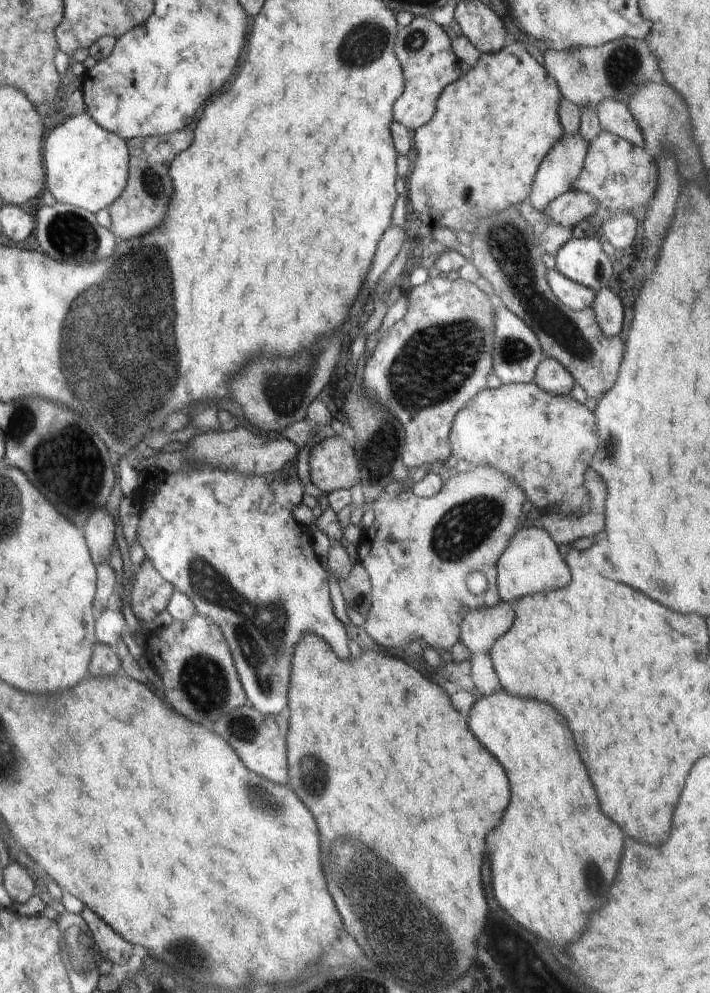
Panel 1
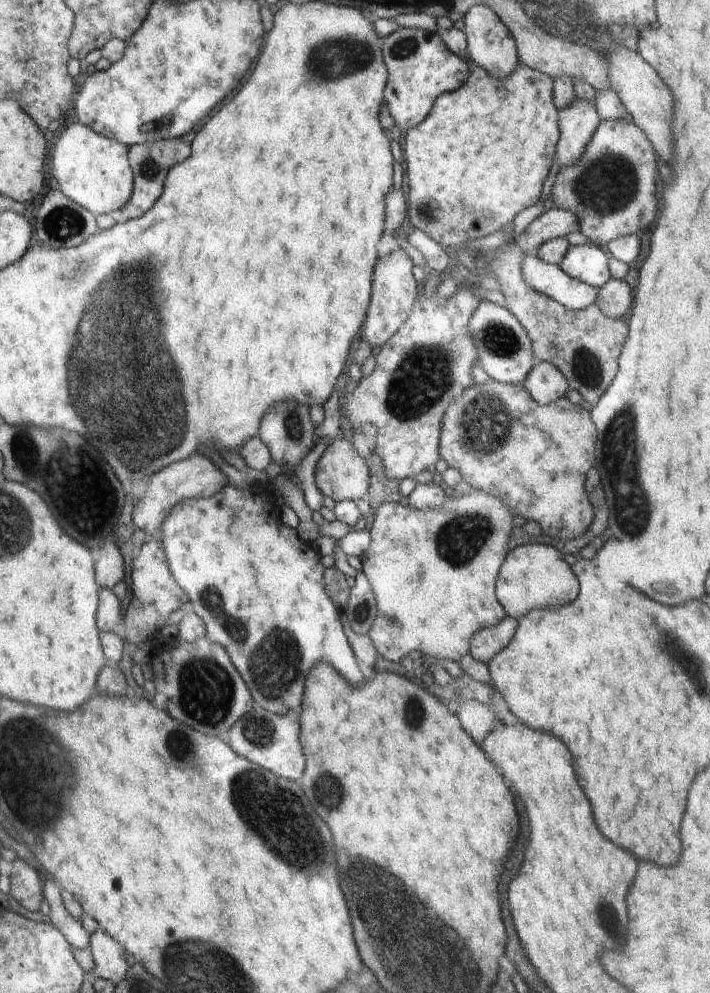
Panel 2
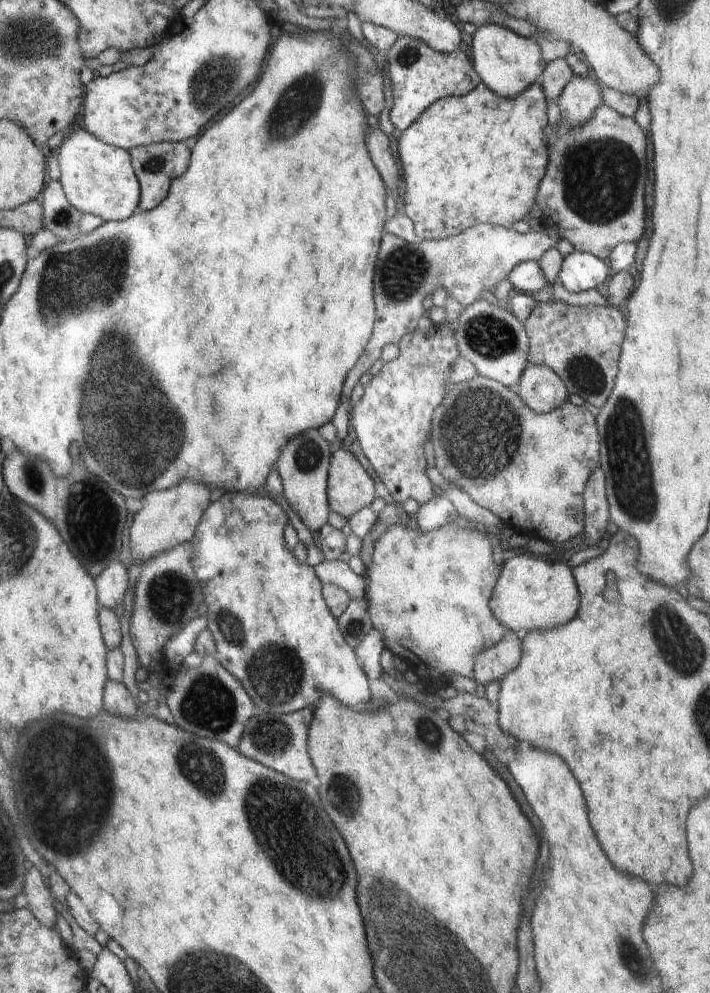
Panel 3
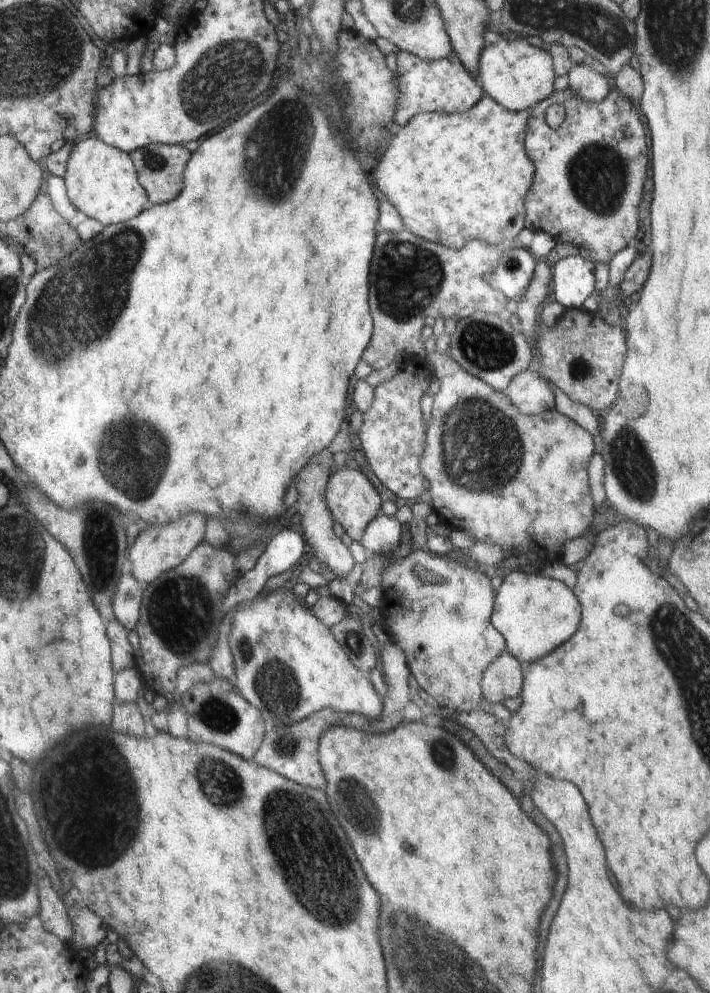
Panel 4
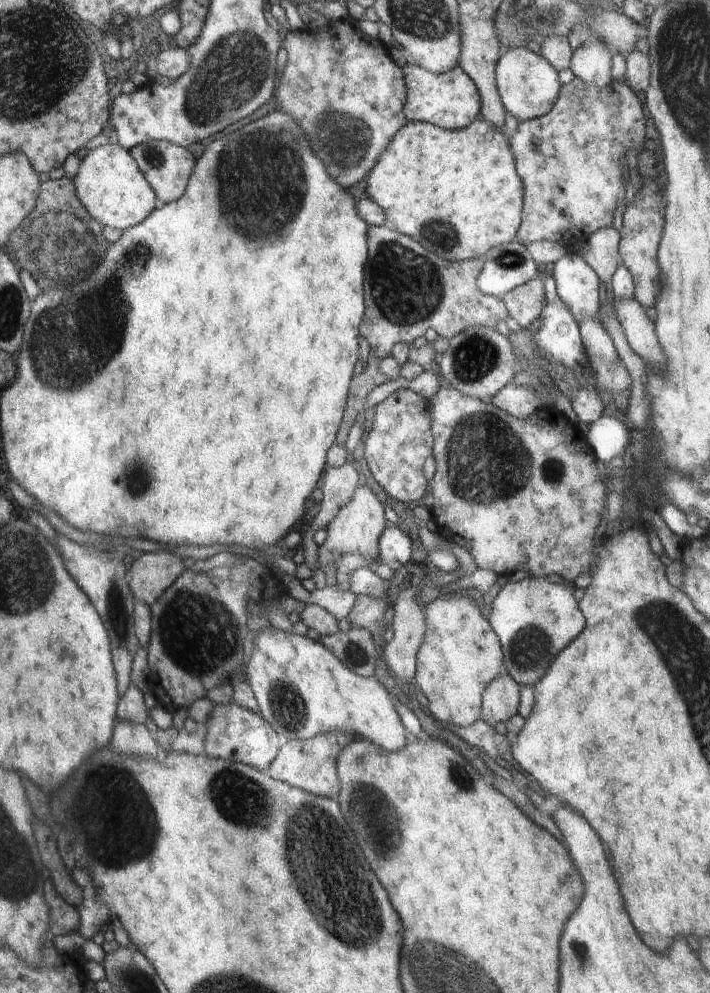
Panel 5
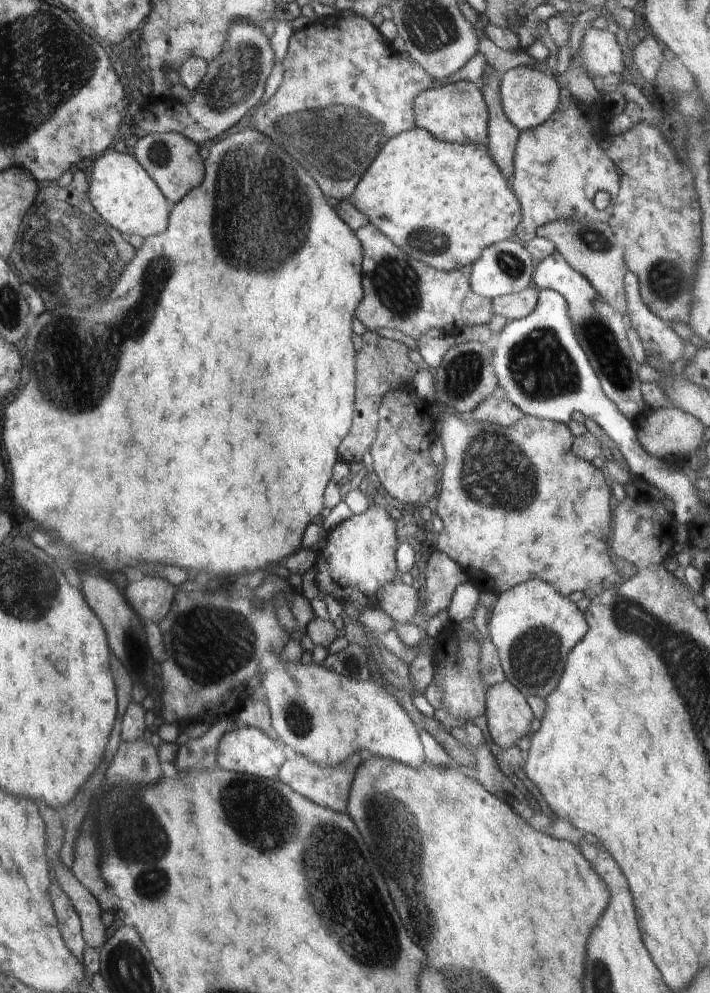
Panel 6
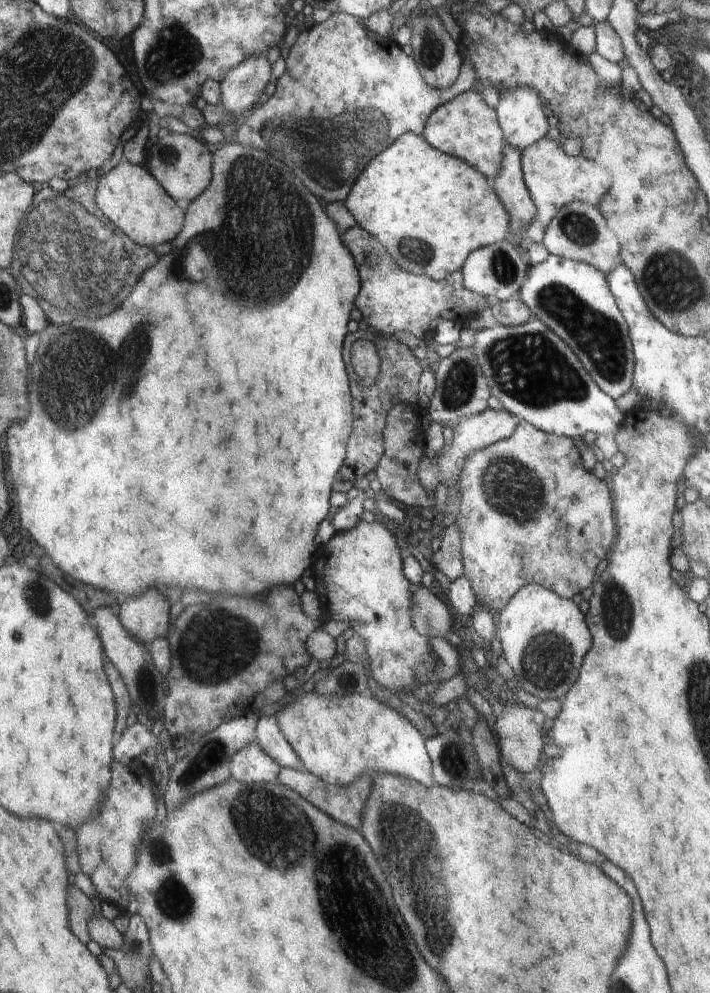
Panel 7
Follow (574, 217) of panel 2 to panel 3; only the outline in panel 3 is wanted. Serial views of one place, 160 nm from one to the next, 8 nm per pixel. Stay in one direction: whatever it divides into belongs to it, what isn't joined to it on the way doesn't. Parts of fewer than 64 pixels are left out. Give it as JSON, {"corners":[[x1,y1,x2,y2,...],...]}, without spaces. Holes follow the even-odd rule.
{"corners":[[480,223,464,230,457,236,440,240,423,240,416,244,402,238,386,234,380,242,380,260,374,270,374,302,376,302,376,322,372,336,358,362,346,374,342,397,349,401,360,377,376,360,381,358,384,346,400,342,400,338,418,328,420,317,425,313,422,301,433,294,436,288,444,288,463,307,482,299,482,292,494,292,494,288,509,277,510,272,524,261,539,262,546,250,555,248,562,236,554,226,543,226,536,231,531,228,520,234,514,228]]}

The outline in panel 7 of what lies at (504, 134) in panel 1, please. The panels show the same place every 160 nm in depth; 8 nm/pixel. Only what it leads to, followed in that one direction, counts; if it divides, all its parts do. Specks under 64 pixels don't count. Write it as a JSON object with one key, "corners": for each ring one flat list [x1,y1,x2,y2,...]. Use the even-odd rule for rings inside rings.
{"corners":[[404,133,394,144,386,148,382,154,378,154,372,162,369,162,367,166,368,168,362,172,362,176,357,178,353,187,350,189,345,202,346,208,352,213,358,226,367,230,374,238,378,239,378,242,381,242,382,246,386,246,389,255,393,256,394,260,404,270,417,275,424,275,435,281,441,281,448,278,453,272,460,271,469,254,473,250,476,250,476,248,490,246,491,244,509,239,511,234,509,214,490,185,490,180,474,167,470,168,467,162,462,162,462,160,458,160,454,156,448,156,448,154,442,154,442,152,434,150,432,145,424,140,423,135]]}

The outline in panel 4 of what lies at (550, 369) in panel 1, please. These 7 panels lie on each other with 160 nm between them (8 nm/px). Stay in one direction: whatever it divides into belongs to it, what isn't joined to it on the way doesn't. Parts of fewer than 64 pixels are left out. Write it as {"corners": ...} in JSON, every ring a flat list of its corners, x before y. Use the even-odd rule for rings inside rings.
{"corners":[[536,367,517,374,506,389,505,395,522,414,540,414,554,408,554,396,544,377,536,374]]}

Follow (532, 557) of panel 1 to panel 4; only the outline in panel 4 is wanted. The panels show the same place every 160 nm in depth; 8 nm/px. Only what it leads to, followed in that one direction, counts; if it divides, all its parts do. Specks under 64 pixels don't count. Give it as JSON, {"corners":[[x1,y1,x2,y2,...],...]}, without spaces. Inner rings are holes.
{"corners":[[504,572,502,584,495,594,491,623,505,638,508,652,521,664,522,670,526,670,531,663,544,658,554,648,570,640,570,636,578,630,580,624,580,608,574,591,558,579,534,573]]}

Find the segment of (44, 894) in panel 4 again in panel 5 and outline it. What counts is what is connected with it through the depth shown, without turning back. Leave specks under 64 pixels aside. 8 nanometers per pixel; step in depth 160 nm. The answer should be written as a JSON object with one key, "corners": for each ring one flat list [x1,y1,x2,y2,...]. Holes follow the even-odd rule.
{"corners":[[50,876,46,879,46,902,49,902,50,912,53,914,53,925,50,926,51,938,78,930,81,916,76,906,62,899]]}

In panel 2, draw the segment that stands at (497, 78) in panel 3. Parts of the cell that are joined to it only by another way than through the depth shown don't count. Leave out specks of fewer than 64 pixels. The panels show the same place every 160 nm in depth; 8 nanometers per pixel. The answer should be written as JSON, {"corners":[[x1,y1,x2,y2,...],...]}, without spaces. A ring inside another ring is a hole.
{"corners":[[478,4,472,6,464,16,464,34,468,44,468,59,473,65,482,66,493,78,508,79,520,64,515,39,510,30,498,19,490,8]]}

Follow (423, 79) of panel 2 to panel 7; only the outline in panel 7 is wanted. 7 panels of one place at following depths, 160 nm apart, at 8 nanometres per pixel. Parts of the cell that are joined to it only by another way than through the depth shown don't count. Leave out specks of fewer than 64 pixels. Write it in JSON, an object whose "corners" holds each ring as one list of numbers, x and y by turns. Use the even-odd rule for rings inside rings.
{"corners":[[476,91,463,92,435,109,426,121,422,135,436,150,464,160,489,180,499,173,505,151,505,138,495,110]]}

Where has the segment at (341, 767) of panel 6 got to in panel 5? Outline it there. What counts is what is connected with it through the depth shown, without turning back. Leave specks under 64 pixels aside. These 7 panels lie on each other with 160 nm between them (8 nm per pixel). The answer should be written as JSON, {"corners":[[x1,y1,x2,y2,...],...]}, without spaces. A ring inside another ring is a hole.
{"corners":[[316,734,313,738,305,740,288,740,281,742,281,751,277,758,272,760,272,765,266,773,274,779,289,783,294,786,322,798,336,798,340,792,340,780,336,774,336,760,338,752,342,752,350,744,348,736,340,734]]}

